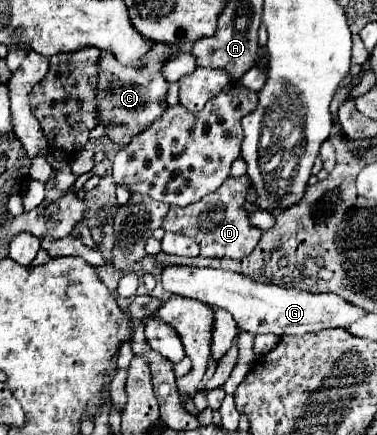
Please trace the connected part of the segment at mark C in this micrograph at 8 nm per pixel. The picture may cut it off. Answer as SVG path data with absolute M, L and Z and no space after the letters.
M154 44L148 56L144 58L142 68L134 66L122 66L116 62L112 54L100 56L100 76L106 80L106 88L98 90L98 122L108 128L110 140L116 144L126 146L136 134L144 132L156 118L160 118L166 110L166 92L168 82L162 76L162 64L164 58L174 50L174 44Z

